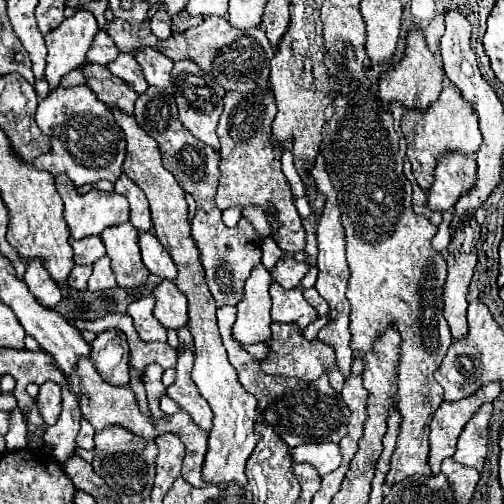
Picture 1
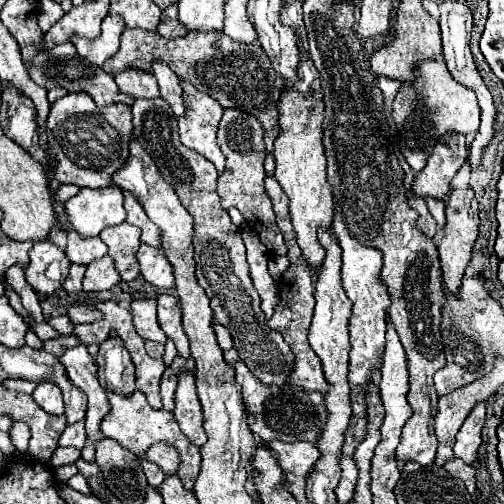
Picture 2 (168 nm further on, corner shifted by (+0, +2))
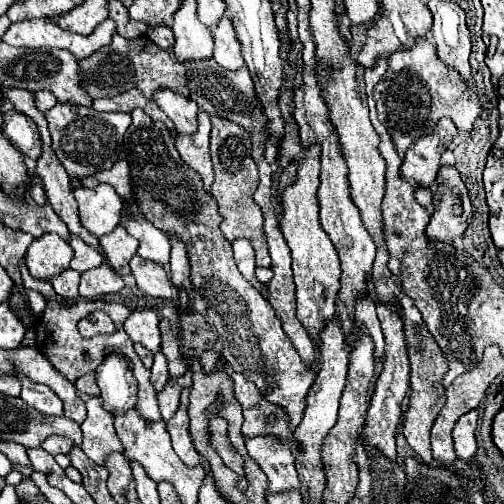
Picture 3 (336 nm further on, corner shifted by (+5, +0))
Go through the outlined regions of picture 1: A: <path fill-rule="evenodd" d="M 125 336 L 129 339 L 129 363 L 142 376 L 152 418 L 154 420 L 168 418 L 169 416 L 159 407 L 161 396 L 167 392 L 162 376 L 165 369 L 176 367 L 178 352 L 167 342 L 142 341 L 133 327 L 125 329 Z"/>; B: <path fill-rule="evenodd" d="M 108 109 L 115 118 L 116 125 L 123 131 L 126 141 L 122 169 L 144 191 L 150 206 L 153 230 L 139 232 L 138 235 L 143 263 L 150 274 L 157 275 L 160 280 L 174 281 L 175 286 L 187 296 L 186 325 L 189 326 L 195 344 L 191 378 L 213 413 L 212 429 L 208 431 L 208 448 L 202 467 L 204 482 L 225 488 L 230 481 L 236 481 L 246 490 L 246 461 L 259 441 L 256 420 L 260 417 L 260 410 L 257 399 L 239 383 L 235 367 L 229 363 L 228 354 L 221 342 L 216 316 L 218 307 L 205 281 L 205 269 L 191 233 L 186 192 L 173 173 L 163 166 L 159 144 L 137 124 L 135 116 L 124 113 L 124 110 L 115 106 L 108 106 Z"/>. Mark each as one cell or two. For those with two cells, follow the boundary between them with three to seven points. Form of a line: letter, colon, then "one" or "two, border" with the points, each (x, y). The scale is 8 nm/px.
A: two, border (163, 370), (157, 363), (151, 363), (144, 369), (142, 376)
B: two, border (153, 229), (154, 235), (176, 267), (177, 273), (174, 280)

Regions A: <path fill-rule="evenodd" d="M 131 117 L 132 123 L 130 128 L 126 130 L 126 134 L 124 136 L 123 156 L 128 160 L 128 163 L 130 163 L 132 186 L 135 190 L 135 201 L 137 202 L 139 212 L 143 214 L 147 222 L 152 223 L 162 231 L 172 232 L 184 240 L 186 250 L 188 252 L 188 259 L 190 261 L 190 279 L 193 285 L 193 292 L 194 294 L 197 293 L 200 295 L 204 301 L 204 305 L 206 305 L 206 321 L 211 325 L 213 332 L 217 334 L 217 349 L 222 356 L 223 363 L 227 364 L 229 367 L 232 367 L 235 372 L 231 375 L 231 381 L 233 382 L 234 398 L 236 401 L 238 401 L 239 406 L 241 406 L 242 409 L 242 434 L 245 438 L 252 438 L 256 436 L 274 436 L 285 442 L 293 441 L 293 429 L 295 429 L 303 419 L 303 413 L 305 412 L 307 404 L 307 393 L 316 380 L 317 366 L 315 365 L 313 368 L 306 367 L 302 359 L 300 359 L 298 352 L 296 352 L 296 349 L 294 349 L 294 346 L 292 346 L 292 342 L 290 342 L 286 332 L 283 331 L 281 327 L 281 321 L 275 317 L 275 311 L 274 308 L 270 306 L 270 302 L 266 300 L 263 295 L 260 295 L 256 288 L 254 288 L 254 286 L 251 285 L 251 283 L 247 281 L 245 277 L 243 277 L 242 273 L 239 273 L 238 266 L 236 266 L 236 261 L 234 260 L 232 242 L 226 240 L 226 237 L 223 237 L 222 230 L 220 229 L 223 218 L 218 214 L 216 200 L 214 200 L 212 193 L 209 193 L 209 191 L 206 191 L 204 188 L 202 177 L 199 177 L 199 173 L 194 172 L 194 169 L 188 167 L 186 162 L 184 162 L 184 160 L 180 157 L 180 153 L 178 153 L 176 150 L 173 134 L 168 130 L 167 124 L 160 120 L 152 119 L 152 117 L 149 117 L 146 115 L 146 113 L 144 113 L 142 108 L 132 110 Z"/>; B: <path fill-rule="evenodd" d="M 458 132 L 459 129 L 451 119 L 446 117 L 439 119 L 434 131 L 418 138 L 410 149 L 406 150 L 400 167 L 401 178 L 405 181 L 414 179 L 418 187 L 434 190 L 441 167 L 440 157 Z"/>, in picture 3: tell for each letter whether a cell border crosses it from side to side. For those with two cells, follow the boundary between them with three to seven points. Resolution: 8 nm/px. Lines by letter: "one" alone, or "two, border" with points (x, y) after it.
A: two, border (235, 373), (243, 374), (267, 400), (279, 404), (285, 410), (292, 429)
B: one

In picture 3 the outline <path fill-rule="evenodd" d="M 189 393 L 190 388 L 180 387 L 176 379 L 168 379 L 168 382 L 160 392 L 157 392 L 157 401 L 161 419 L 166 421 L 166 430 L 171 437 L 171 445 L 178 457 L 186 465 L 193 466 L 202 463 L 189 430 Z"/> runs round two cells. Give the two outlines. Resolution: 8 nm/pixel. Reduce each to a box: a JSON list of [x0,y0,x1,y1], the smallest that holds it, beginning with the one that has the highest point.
[[157,379,180,421],[166,388,202,466]]

